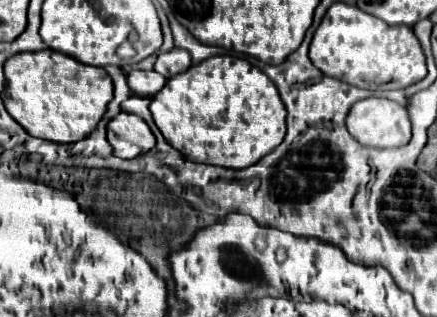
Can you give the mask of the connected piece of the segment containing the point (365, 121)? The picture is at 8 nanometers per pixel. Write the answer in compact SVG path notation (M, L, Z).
M367 97L357 101L349 111L347 129L357 141L361 141L361 145L369 147L401 147L411 141L411 121L407 109L395 101L381 97Z

